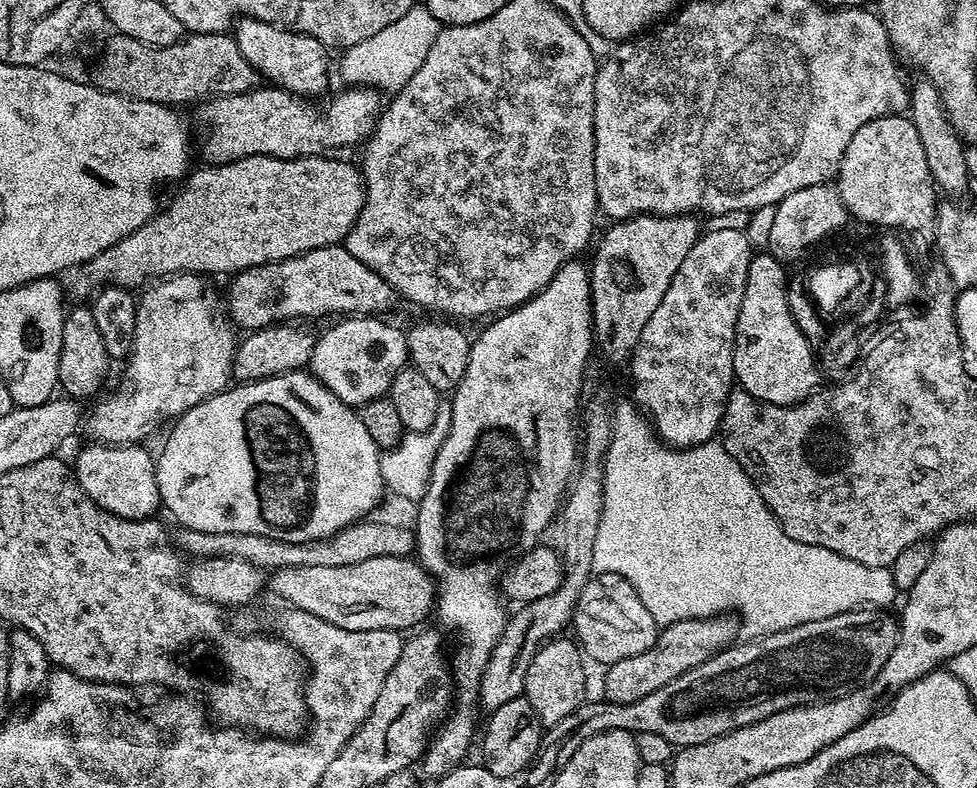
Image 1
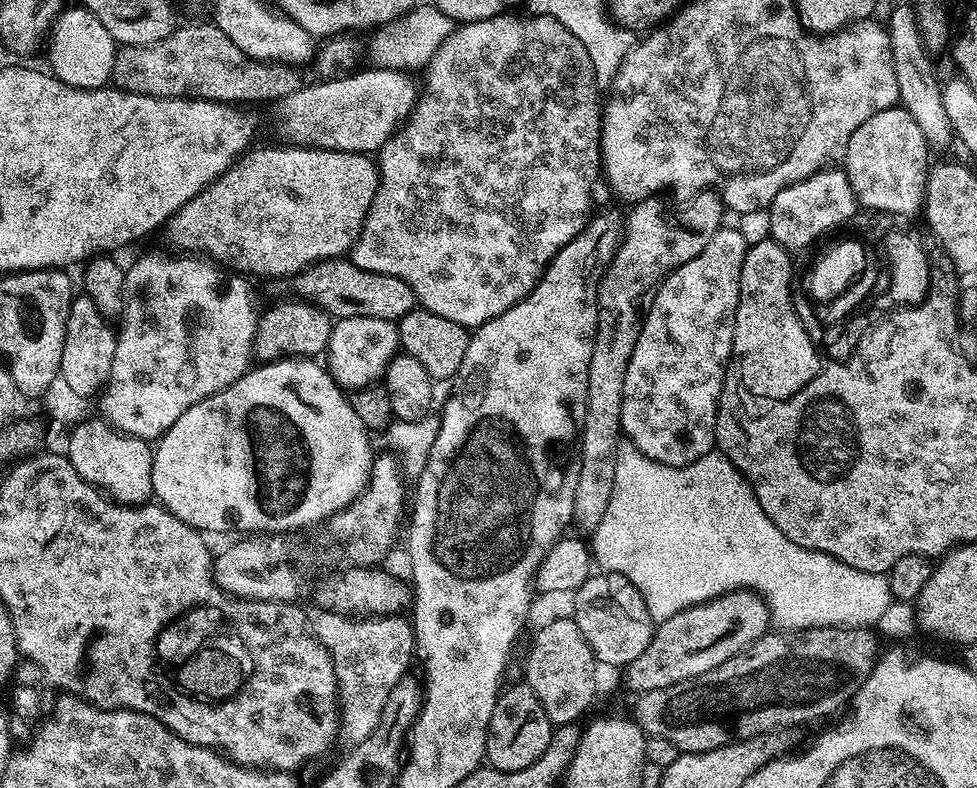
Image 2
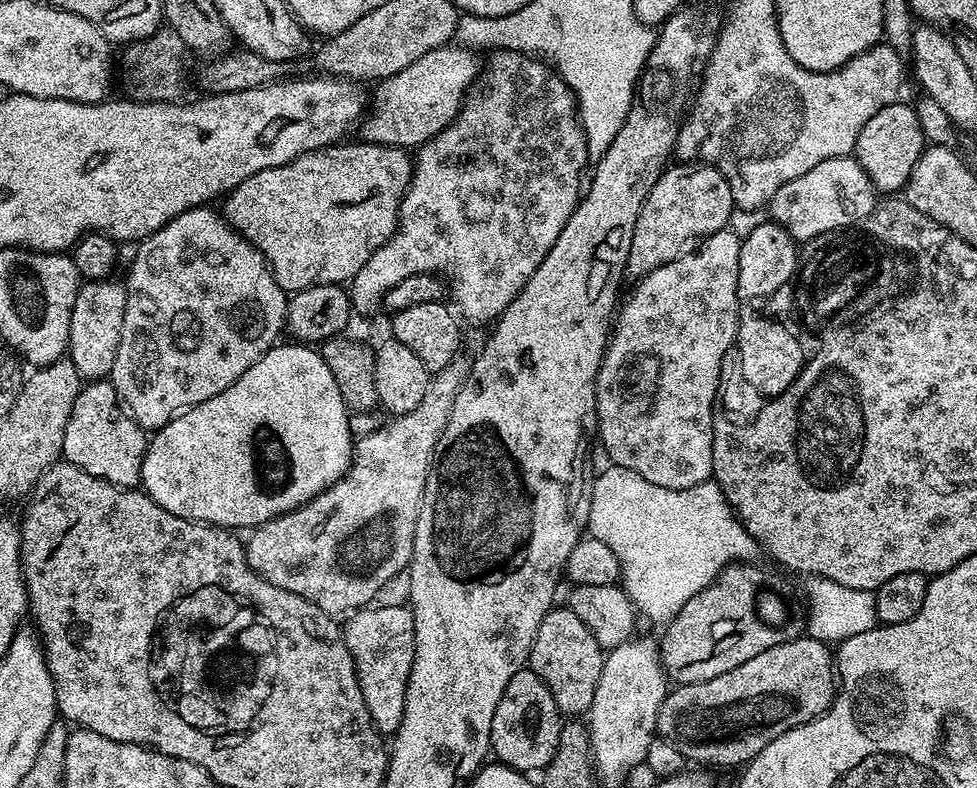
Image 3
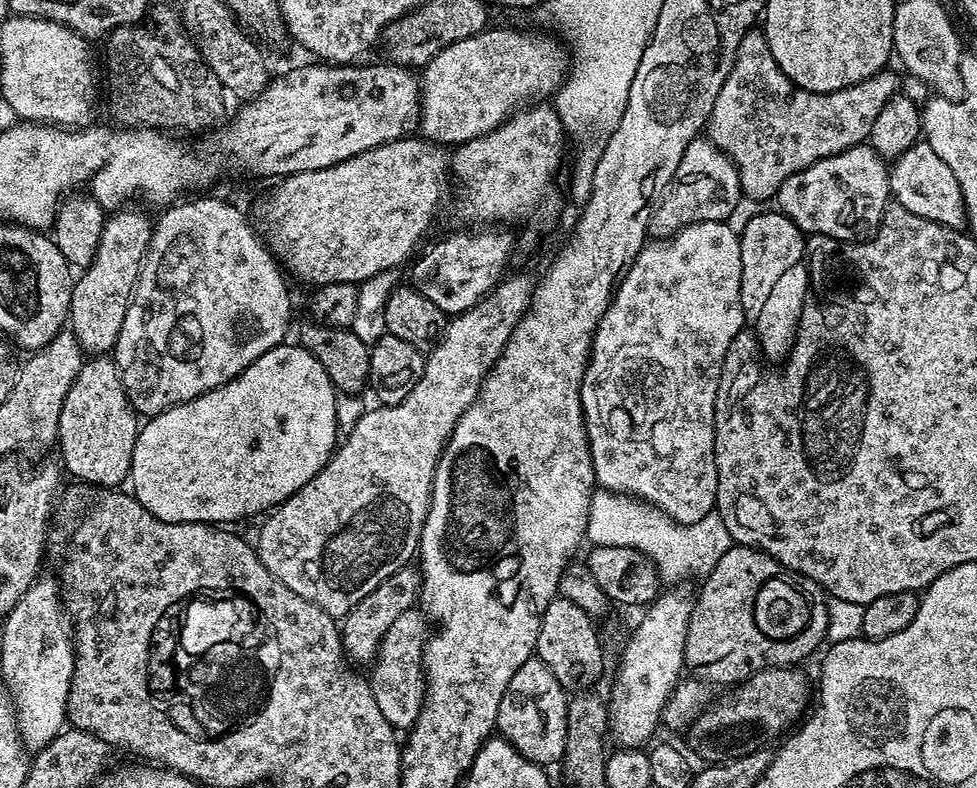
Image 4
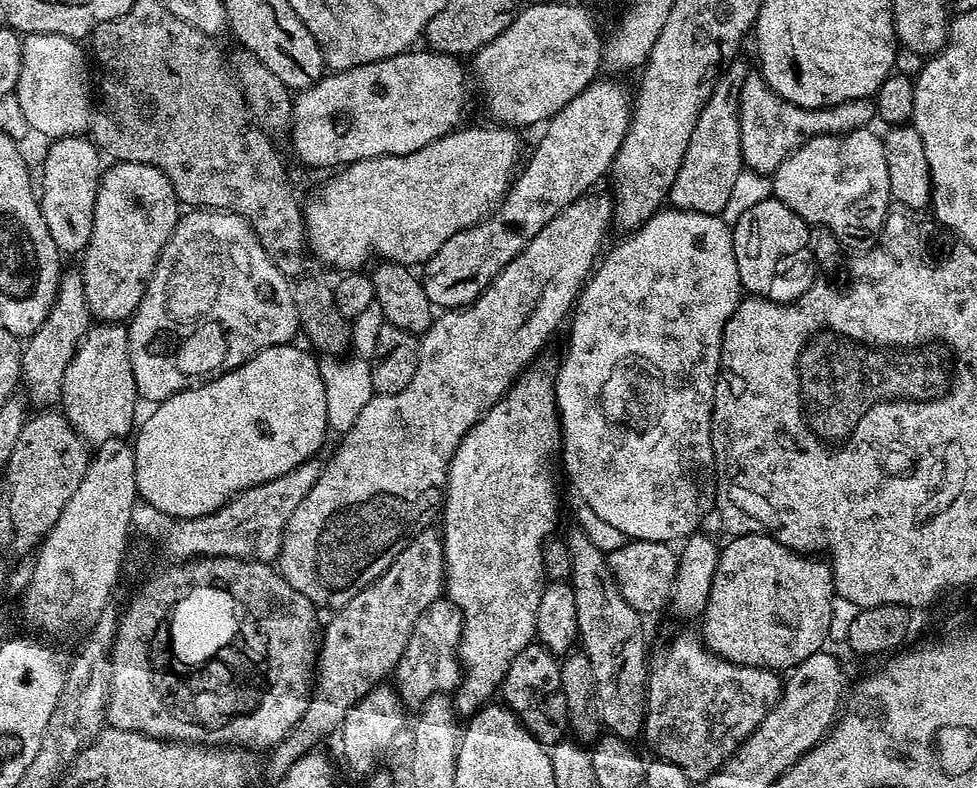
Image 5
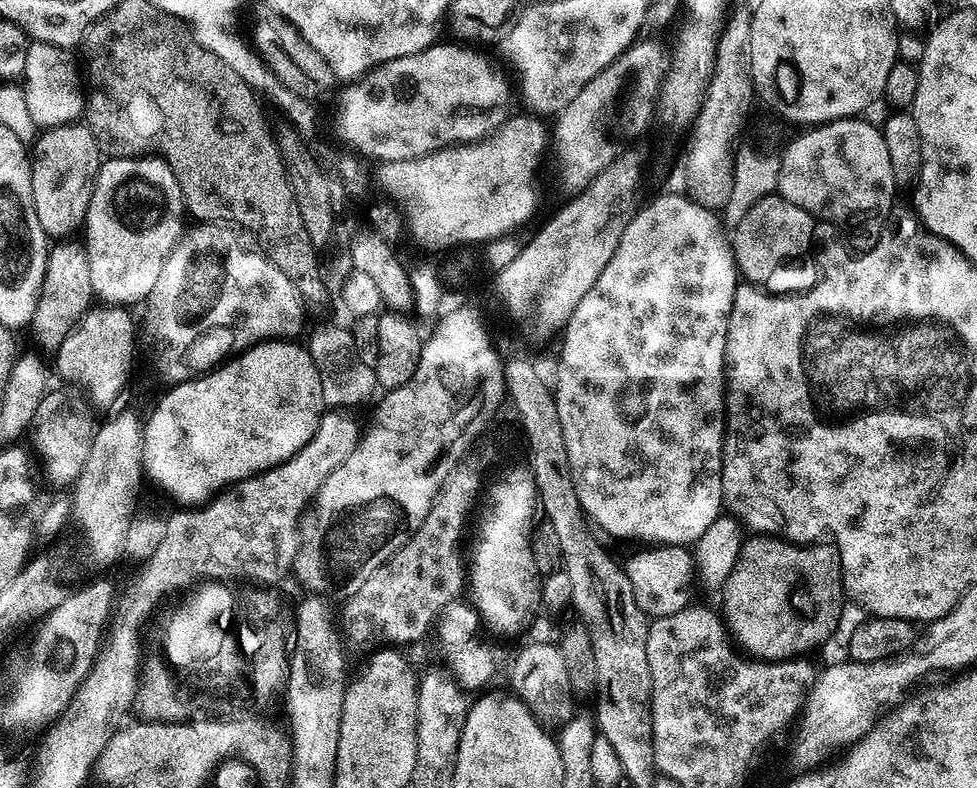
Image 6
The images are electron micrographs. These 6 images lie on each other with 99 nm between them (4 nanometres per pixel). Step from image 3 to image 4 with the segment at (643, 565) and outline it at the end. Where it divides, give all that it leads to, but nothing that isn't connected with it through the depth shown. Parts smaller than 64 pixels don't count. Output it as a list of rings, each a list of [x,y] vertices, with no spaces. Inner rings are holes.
[[[615,490],[593,491],[586,540],[592,546],[613,544],[637,548],[655,562],[661,581],[672,586],[687,581],[684,580],[687,576],[707,576],[718,558],[734,544],[719,514],[701,516],[691,522],[671,520],[656,505]]]

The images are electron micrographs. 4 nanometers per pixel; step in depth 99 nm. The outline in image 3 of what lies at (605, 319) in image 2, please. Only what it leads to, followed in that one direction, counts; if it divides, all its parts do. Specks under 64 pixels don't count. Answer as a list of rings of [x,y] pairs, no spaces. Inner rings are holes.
[[[676,162],[665,168],[658,182],[654,182],[646,202],[642,202],[638,222],[634,226],[634,238],[630,242],[627,279],[635,282],[640,277],[658,270],[658,266],[666,266],[666,262],[674,262],[689,250],[695,249],[715,232],[725,231],[728,228],[728,219],[732,217],[733,207],[730,182],[715,165],[701,162]]]

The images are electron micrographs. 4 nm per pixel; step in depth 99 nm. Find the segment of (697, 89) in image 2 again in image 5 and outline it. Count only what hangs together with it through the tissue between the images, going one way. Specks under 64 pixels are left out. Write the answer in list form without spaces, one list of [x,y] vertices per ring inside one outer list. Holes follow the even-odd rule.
[[[749,74],[744,77],[743,84],[740,85],[738,93],[738,103],[740,105],[740,141],[742,142],[742,154],[744,155],[742,164],[749,172],[760,172],[766,177],[771,177],[772,173],[790,158],[804,145],[810,138],[815,136],[841,136],[844,132],[853,132],[855,128],[867,128],[877,119],[876,106],[871,99],[847,100],[841,104],[836,104],[833,108],[803,108],[794,106],[790,102],[783,100],[759,74]]]

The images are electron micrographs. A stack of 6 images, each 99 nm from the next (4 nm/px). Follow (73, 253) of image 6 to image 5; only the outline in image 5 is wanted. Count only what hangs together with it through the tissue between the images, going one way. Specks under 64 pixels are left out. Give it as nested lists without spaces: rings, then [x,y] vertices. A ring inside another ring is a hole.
[[[65,271],[60,277],[56,297],[50,306],[50,314],[46,314],[46,322],[42,322],[42,326],[38,326],[38,330],[27,337],[20,353],[22,384],[23,387],[28,387],[26,396],[33,405],[52,406],[59,401],[66,366],[70,358],[74,358],[76,348],[88,332],[93,320],[93,314],[86,302],[83,271]]]

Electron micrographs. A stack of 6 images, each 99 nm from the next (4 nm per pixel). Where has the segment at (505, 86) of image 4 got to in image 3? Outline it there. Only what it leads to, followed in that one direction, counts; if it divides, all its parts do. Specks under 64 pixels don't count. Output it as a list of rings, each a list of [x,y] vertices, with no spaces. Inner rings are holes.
[[[445,46],[430,50],[430,54],[422,54],[418,62],[410,62],[406,70],[398,70],[390,78],[379,81],[375,85],[376,97],[371,97],[370,107],[366,115],[358,124],[359,139],[366,144],[384,144],[405,150],[419,149],[430,138],[434,138],[443,128],[450,126],[450,122],[460,113],[464,105],[464,97],[477,83],[478,73],[482,64],[476,61],[477,53],[464,47]]]

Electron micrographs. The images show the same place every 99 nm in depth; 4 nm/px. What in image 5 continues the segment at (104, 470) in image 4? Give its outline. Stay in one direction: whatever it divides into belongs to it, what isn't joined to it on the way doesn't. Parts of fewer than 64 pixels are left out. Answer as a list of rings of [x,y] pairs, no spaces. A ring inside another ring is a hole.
[[[96,322],[89,327],[64,371],[59,403],[65,418],[89,445],[111,444],[133,431],[132,415],[138,397],[134,370],[130,370],[128,330],[123,323]]]

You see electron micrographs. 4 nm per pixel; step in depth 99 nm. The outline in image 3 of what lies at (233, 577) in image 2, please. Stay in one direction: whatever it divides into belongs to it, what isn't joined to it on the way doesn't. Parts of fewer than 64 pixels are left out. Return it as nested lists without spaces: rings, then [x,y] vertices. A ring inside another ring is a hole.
[[[453,362],[450,366],[446,366],[442,371],[435,373],[431,377],[430,387],[426,398],[422,398],[422,402],[418,402],[418,406],[414,406],[412,412],[408,412],[405,416],[397,416],[389,419],[380,428],[372,430],[365,436],[359,437],[354,444],[354,459],[352,465],[344,471],[341,480],[336,480],[328,487],[325,492],[319,492],[310,502],[306,502],[302,506],[298,506],[294,510],[290,510],[286,514],[282,514],[273,520],[267,520],[258,528],[251,529],[249,540],[246,540],[244,553],[250,562],[250,566],[262,578],[266,578],[268,582],[274,586],[282,586],[282,590],[290,590],[294,594],[298,594],[302,598],[315,601],[315,605],[329,614],[337,614],[336,612],[351,613],[353,610],[359,610],[365,606],[371,605],[372,600],[380,592],[380,587],[387,580],[392,580],[396,575],[403,573],[408,565],[412,563],[412,551],[414,550],[414,538],[416,537],[416,527],[418,526],[418,514],[422,506],[422,498],[426,490],[426,482],[428,475],[432,469],[433,459],[440,447],[440,436],[446,430],[446,422],[450,418],[450,410],[454,406],[454,398],[460,393],[460,388],[464,384],[466,375],[465,365],[460,362]]]

